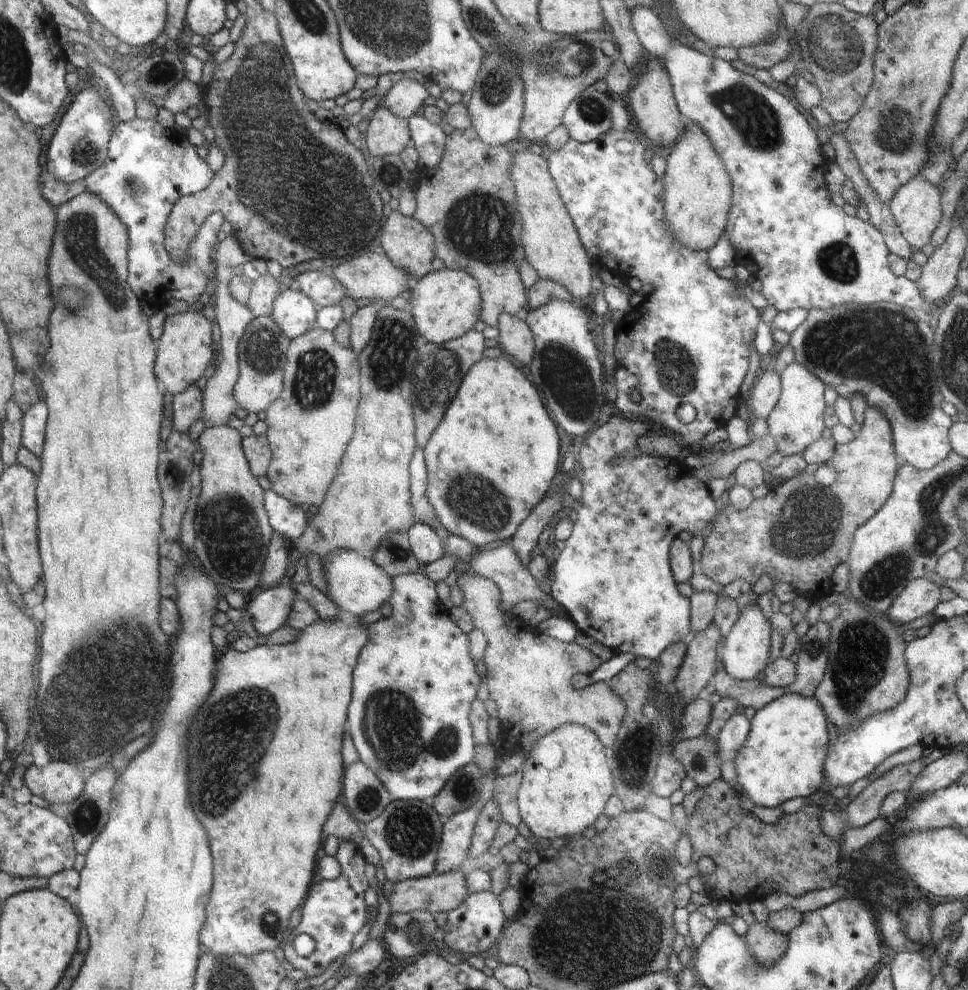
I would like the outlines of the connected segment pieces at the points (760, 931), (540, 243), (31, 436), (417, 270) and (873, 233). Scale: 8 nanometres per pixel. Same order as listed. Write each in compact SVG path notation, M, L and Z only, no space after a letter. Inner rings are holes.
M754 923L749 926L743 936L755 962L764 969L771 969L773 965L788 952L790 940L767 928L766 924Z
M523 149L520 152L514 152L510 174L514 180L514 186L516 186L516 206L522 216L522 248L526 250L526 260L540 278L552 279L558 284L564 285L578 302L579 298L590 294L592 268L590 268L590 260L588 260L588 250L583 245L579 232L576 232L574 219L559 193L554 176L550 173L550 164L546 164L546 160L542 156Z
M40 400L36 406L26 413L25 427L23 430L24 444L42 457L47 444L47 430L51 420L48 420L50 416L50 410L48 410L48 404L44 400Z
M392 211L381 230L380 244L383 252L397 266L403 267L411 275L411 284L427 276L432 268L430 264L435 257L435 238L433 234L413 216L407 217L400 211Z
M648 6L635 8L631 11L631 22L634 24L636 34L639 41L642 43L643 48L647 55L658 59L666 67L667 74L670 76L671 85L673 86L675 101L678 103L679 113L683 118L690 122L696 123L711 139L712 146L719 153L720 158L724 161L724 166L730 172L731 182L734 183L735 196L734 203L731 206L731 217L728 218L728 234L735 246L736 252L740 250L745 266L751 272L752 276L760 279L765 284L765 289L761 291L764 298L772 304L778 312L789 311L792 308L800 307L809 311L810 309L830 310L840 308L842 305L872 305L879 302L896 303L915 311L920 311L926 318L934 318L938 313L939 307L928 305L927 300L924 300L922 292L918 288L916 282L907 279L904 275L901 277L896 276L890 266L888 266L888 255L890 248L888 248L886 240L883 238L883 233L871 223L867 221L862 222L859 217L848 216L844 214L840 208L836 208L830 202L830 194L826 190L826 180L824 180L824 172L828 162L822 160L822 152L820 152L820 144L818 144L818 136L816 132L810 128L808 120L804 116L800 116L796 104L788 98L784 98L780 92L775 89L766 88L764 84L760 84L756 78L741 71L737 71L732 67L732 64L720 59L700 53L700 51L689 48L678 41L676 37L671 37L667 31L664 22L652 12Z

